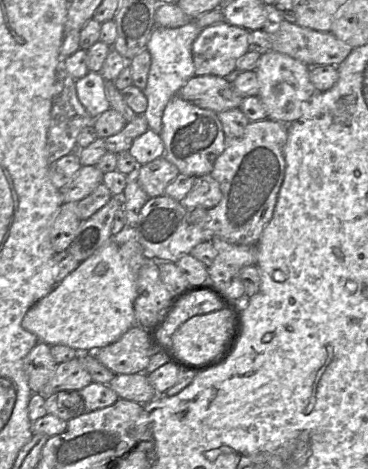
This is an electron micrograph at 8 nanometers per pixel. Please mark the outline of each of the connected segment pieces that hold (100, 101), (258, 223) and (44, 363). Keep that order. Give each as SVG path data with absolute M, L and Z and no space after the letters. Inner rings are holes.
M89 71L84 77L76 79L76 91L79 101L93 118L98 117L110 108L106 94L106 80L100 72Z
M264 119L250 121L241 137L226 137L224 151L216 158L212 177L218 182L222 199L208 210L203 229L209 237L216 236L235 245L256 245L265 226L273 216L278 193L283 183L286 162L284 146L287 141L287 126L281 122Z
M38 342L24 359L24 371L32 393L37 393L50 380L56 369L51 346Z

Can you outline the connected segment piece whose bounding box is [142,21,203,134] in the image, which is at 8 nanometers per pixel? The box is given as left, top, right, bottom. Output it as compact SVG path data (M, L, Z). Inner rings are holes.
M193 21L178 27L164 28L156 26L146 46L151 56L151 66L147 85L143 93L147 98L147 109L144 118L151 130L160 134L162 131L162 115L169 100L195 76L195 67L192 55L192 44L203 28Z

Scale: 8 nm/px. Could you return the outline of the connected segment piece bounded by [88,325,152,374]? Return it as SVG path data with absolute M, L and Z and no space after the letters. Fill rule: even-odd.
M135 325L126 331L117 341L88 353L94 353L97 360L114 374L135 374L146 370L152 355L152 348L149 344L146 329Z

